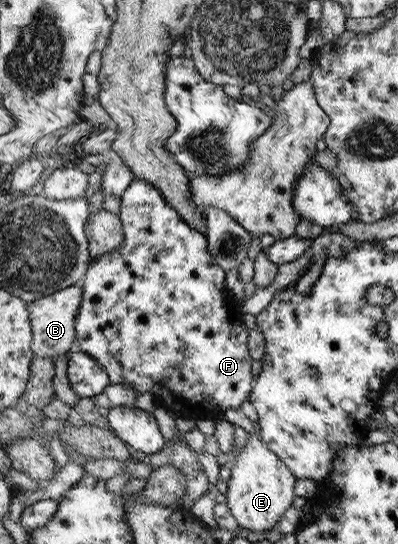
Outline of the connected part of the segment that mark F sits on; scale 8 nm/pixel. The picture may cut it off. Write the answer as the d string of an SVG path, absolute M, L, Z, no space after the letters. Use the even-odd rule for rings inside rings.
M134 179L120 197L120 219L123 221L125 242L115 250L95 258L91 262L90 270L86 275L83 287L85 289L85 301L83 309L77 318L78 347L95 356L105 366L105 371L111 377L112 384L132 386L139 394L151 393L161 408L169 409L175 417L187 417L187 419L207 420L219 417L220 410L239 409L241 403L250 401L252 393L253 373L251 373L251 350L248 347L248 333L243 322L243 307L239 305L237 297L231 295L231 291L225 287L225 270L216 263L215 257L208 248L208 236L196 228L193 228L179 212L170 205L153 186L145 180Z

